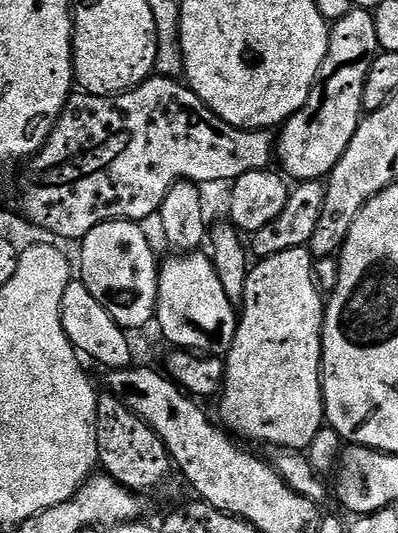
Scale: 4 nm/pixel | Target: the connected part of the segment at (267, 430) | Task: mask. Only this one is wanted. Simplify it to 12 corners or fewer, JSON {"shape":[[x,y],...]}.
{"shape":[[303,247],[248,269],[218,400],[241,441],[325,427],[326,300]]}

